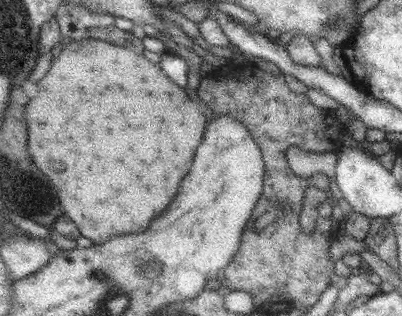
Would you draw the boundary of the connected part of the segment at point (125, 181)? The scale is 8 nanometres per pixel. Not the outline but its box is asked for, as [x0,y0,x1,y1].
[24,37,206,243]

